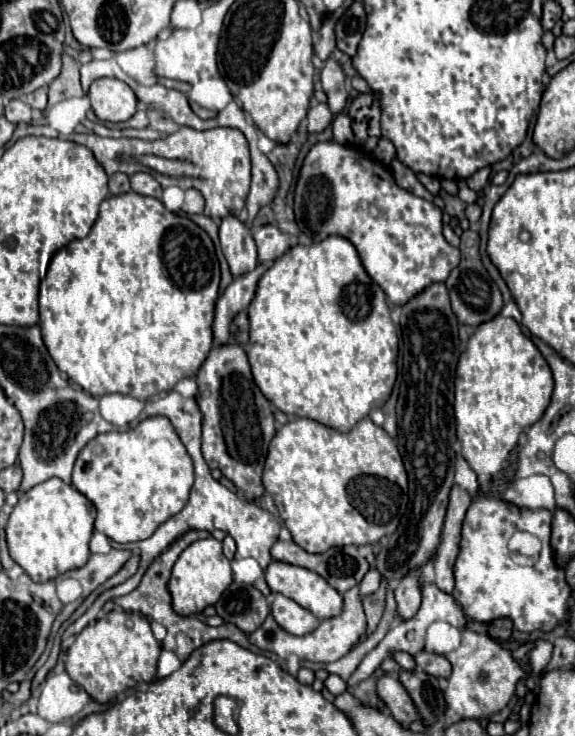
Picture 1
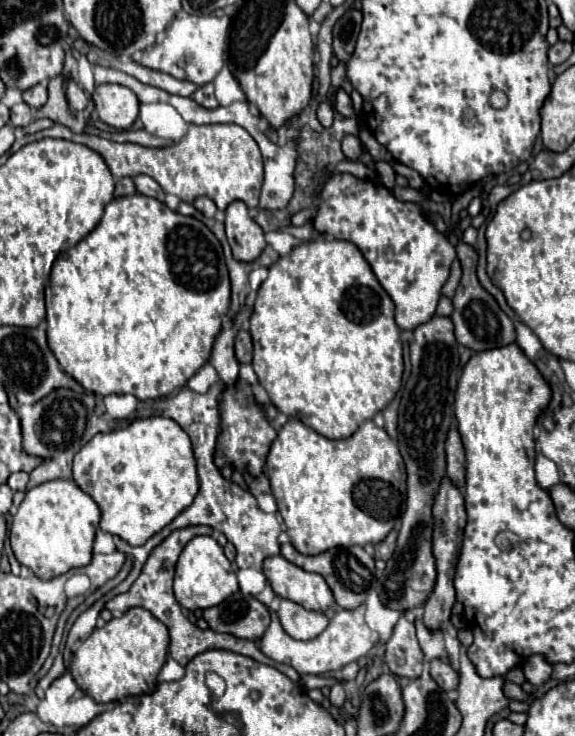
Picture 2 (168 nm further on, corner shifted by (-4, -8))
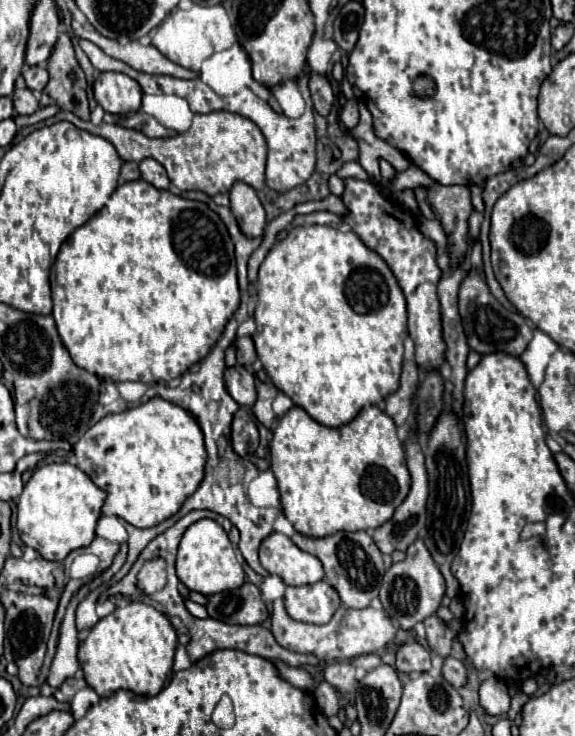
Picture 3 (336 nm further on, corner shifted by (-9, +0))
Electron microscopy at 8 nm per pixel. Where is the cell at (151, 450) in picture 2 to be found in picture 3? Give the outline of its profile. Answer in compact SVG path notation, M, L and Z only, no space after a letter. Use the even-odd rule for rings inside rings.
M153 397L143 405L105 417L75 443L73 453L77 457L77 467L85 471L99 489L107 491L103 515L121 517L123 521L127 521L137 529L155 527L157 523L175 515L183 505L183 501L197 491L203 479L203 467L207 459L203 433L195 417L191 417L185 409L177 405L163 401L161 397Z

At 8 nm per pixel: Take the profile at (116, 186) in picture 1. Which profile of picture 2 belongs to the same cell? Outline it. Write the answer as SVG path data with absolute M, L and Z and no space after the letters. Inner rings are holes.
M122 177L122 179L116 179L116 191L114 195L116 197L122 197L122 195L134 195L136 189L134 189L134 181L130 177Z

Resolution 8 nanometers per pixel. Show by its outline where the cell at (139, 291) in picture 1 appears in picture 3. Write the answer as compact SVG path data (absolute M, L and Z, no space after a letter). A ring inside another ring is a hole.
M143 179L119 185L115 193L111 195L111 199L107 201L107 205L95 217L91 217L85 225L81 225L61 245L57 259L55 259L55 279L57 279L57 287L53 289L53 317L55 317L57 327L61 325L61 341L67 347L73 363L101 379L109 379L115 383L117 381L143 381L147 385L153 385L153 383L161 383L161 381L167 383L175 377L181 377L195 363L205 359L205 355L211 351L211 347L217 343L219 335L223 333L227 321L239 307L239 287L237 287L233 243L219 215L213 213L205 203L189 201L179 195L173 195L171 191L157 189Z

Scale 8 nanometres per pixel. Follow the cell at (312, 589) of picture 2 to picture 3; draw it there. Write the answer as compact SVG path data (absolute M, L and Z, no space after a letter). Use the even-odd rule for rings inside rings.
M271 533L259 549L261 565L283 579L285 585L311 585L325 577L323 565L315 555L301 551L287 535Z

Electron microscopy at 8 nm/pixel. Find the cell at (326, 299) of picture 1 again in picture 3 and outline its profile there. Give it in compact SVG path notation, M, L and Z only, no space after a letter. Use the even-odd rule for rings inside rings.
M309 225L309 227L291 227L287 237L279 243L275 243L275 247L267 253L265 261L259 267L259 279L257 279L257 307L255 307L255 323L257 323L257 331L253 335L255 347L257 347L257 355L263 363L265 373L269 375L271 383L285 393L287 397L291 397L291 401L305 409L317 423L325 425L325 427L343 427L347 423L351 423L357 413L365 407L365 405L379 405L387 395L395 393L399 389L399 377L401 377L401 363L403 363L403 341L407 337L407 309L405 309L405 297L401 287L397 285L395 275L391 273L391 269L387 267L387 263L375 253L371 251L353 231L341 233L335 227L327 227L327 225Z

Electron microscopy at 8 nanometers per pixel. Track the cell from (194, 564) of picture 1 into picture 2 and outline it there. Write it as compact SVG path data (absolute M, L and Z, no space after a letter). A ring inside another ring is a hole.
M200 535L194 537L184 551L180 553L180 559L176 563L176 575L174 575L174 595L178 603L188 609L208 609L214 605L220 605L230 593L238 591L238 581L236 581L236 571L232 563L226 559L222 547L210 537L210 535Z

